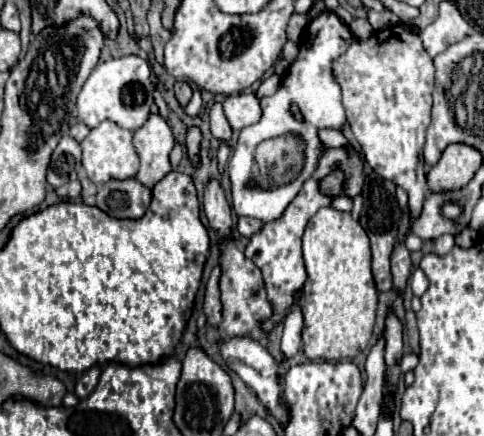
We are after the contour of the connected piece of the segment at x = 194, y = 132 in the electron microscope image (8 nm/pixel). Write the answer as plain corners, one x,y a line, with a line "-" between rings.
196,126
188,128
188,134
186,134
186,148
188,148
188,156
194,164
198,164
198,150
200,150
200,140
202,140
202,134

